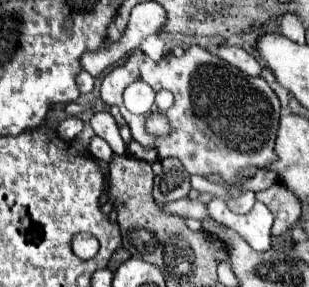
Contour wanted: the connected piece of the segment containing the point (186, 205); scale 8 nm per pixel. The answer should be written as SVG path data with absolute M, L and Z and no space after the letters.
M183 198L179 202L173 202L173 204L165 204L165 206L159 206L161 210L167 210L167 212L173 212L177 216L187 216L187 218L195 218L199 222L205 220L207 216L207 206L199 200L191 200L191 198Z

